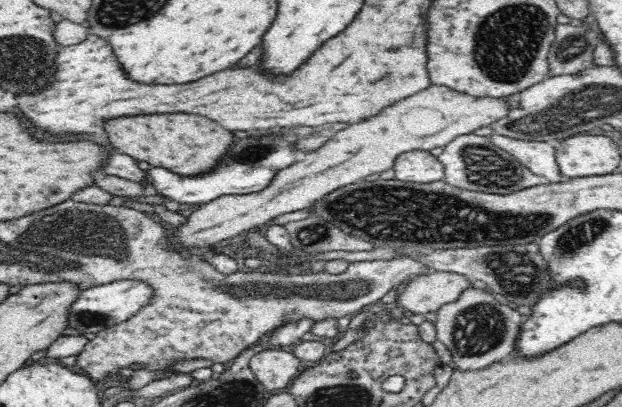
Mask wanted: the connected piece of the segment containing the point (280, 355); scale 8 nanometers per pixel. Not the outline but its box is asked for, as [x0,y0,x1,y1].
[249,349,300,391]

